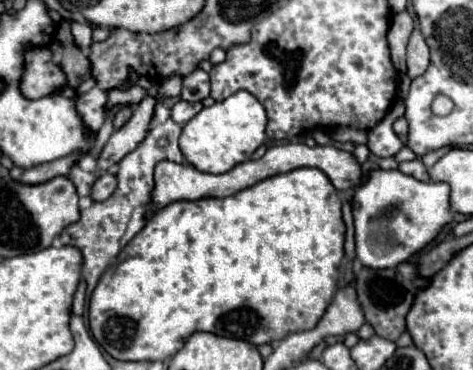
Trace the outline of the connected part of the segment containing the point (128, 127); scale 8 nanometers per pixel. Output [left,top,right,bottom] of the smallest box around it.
[97,97,157,171]

